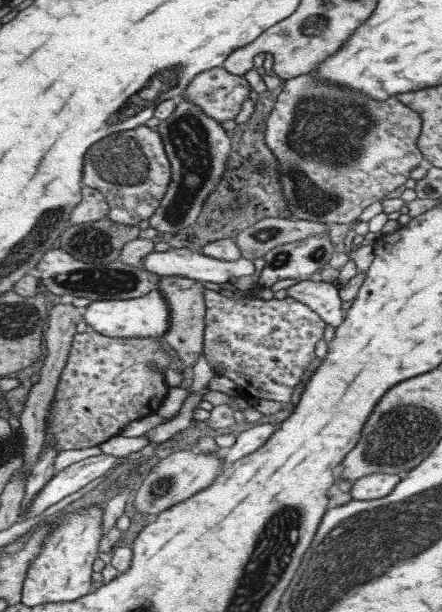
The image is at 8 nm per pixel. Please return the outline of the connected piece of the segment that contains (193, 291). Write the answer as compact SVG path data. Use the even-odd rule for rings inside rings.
M161 276L157 288L163 292L169 302L170 328L163 334L163 340L168 342L183 366L194 366L204 350L204 334L206 305L203 299L204 286L198 280L185 276Z

